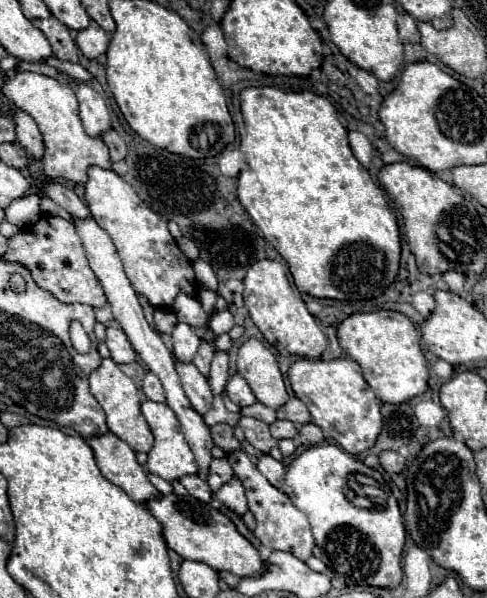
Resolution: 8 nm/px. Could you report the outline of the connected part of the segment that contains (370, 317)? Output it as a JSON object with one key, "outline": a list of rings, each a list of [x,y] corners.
{"outline":[[[398,311],[354,313],[338,325],[338,341],[344,353],[362,369],[366,383],[382,403],[402,403],[428,389],[428,365],[418,343],[418,329]]]}

